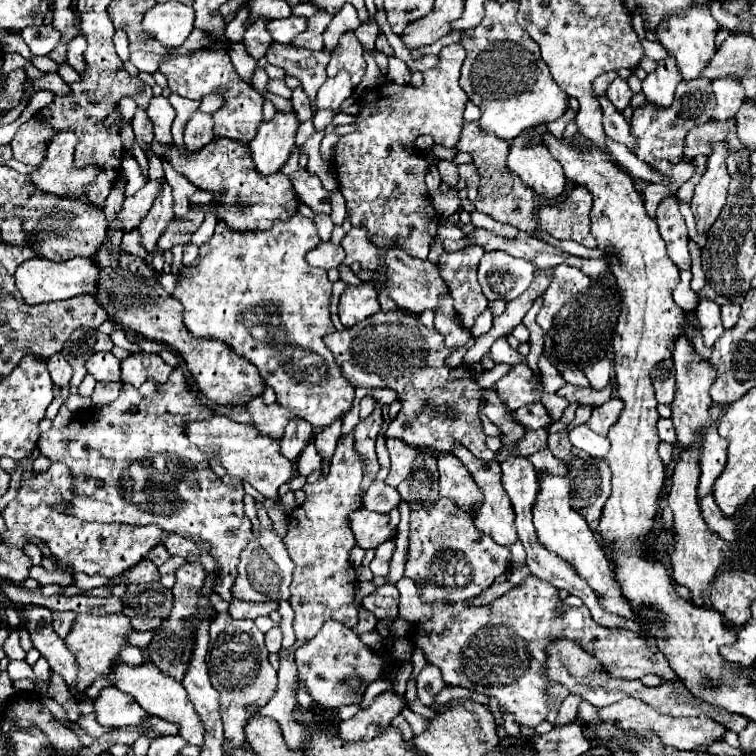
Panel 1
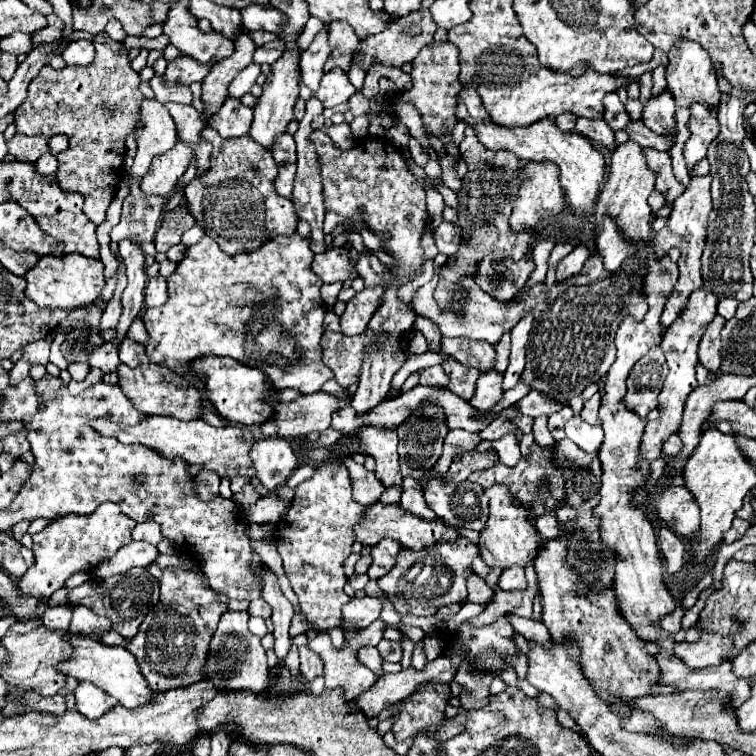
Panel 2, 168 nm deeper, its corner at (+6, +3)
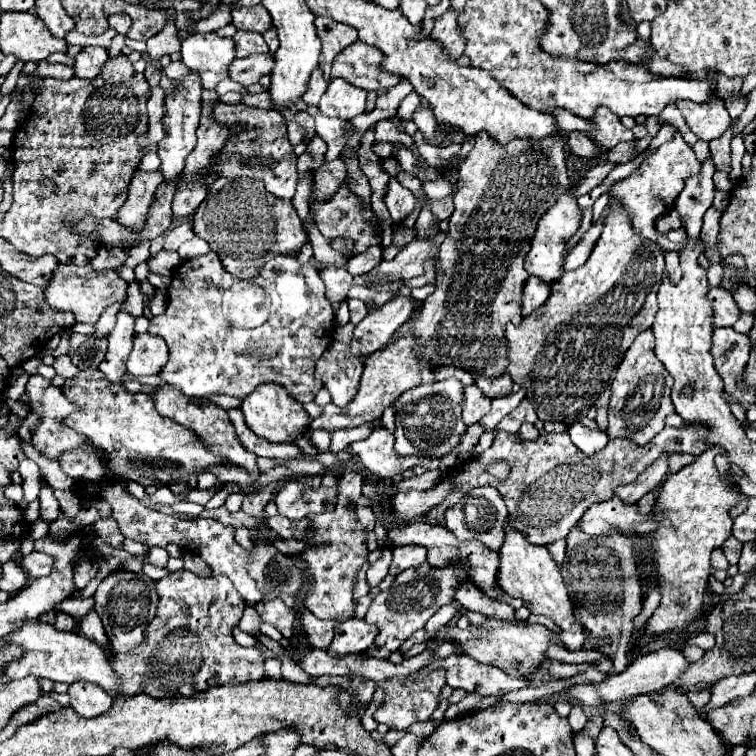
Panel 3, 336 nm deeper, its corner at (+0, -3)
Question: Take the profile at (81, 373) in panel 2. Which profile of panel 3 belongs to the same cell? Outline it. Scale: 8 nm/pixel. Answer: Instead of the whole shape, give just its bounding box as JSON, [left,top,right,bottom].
[53,355,79,379]

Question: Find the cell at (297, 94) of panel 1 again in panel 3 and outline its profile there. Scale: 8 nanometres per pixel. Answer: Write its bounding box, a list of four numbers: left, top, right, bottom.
[295,111,315,139]

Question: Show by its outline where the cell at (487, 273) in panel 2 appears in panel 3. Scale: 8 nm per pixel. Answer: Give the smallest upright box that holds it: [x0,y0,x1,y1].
[521,275,549,315]

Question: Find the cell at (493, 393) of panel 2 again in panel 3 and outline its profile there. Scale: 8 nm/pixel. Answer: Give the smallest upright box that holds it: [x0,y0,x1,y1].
[463,385,491,425]

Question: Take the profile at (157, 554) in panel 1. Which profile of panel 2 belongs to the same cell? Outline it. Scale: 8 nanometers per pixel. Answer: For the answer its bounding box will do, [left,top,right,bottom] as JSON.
[93,541,159,577]

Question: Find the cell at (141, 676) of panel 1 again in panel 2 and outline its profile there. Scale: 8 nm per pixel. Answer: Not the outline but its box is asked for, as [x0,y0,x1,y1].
[57,635,157,709]

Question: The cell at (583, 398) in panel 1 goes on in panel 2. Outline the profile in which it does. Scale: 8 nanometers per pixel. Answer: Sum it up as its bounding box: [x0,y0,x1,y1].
[517,391,563,417]

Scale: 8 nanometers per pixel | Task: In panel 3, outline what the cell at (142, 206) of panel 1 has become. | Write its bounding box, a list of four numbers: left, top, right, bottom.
[157,73,201,183]

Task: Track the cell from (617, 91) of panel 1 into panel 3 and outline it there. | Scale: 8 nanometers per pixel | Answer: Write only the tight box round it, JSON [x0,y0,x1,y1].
[591,107,633,149]

